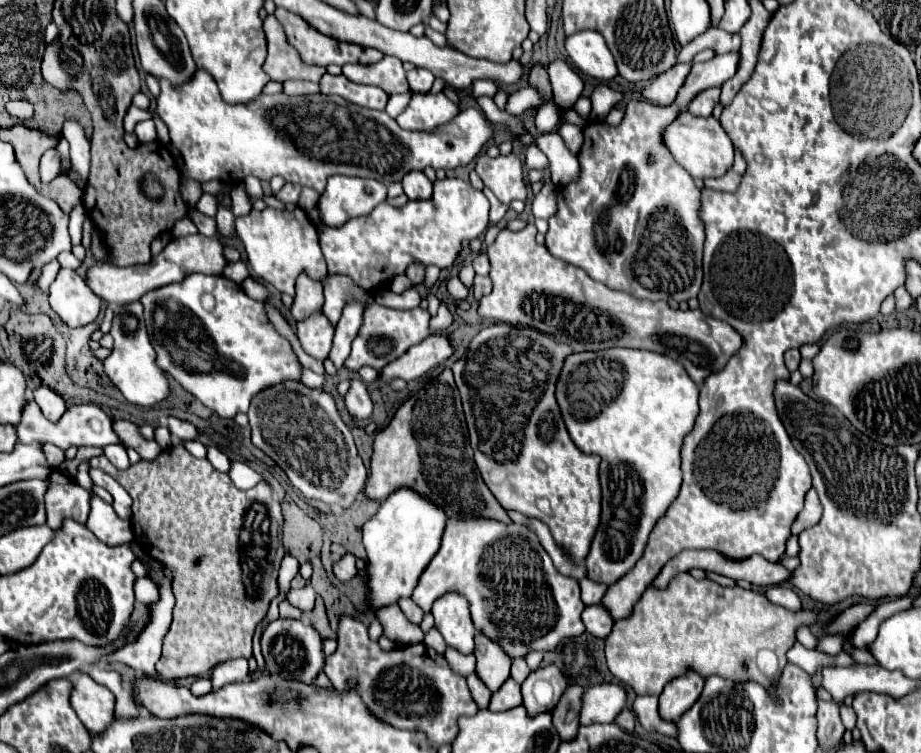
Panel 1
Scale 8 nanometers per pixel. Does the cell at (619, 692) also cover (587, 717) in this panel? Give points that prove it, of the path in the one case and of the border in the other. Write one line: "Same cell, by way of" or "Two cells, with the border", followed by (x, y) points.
Same cell, by way of (603, 707)

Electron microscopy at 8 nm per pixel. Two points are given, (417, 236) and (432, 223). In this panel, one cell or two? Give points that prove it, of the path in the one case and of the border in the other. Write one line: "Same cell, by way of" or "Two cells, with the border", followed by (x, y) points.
Same cell, by way of (421, 241)

